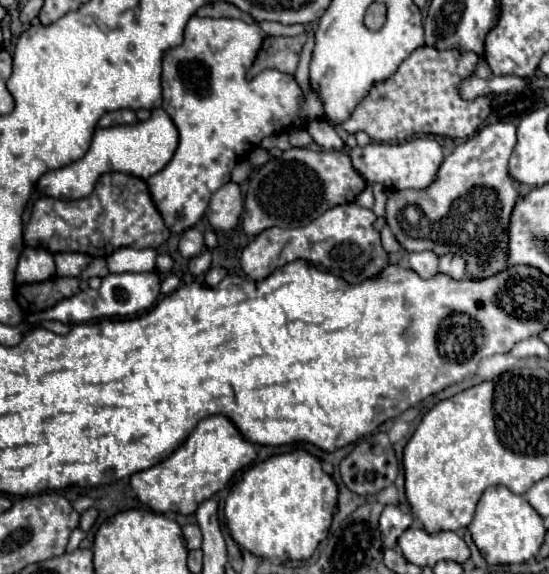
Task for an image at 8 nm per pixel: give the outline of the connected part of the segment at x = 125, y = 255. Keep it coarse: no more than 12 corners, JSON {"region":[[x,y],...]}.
{"region":[[124,247],[106,261],[110,273],[154,269],[156,251]]}

